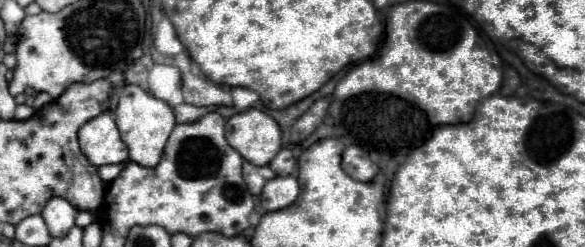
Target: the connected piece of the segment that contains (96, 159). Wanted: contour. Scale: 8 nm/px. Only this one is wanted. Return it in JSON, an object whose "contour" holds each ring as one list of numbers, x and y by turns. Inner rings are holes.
{"contour":[[103,112,81,126,79,144,93,166,127,162,127,146,123,144,109,112]]}

